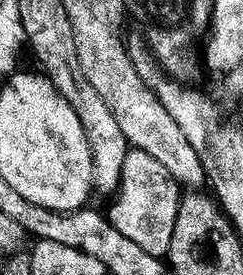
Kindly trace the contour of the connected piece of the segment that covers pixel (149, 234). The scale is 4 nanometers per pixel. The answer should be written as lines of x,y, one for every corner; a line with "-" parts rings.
129,149
124,165
124,181
115,195
110,221
126,240
134,240
138,248
150,252
150,256
167,259
170,244
174,240
174,228
180,211
181,187
176,179
144,150

